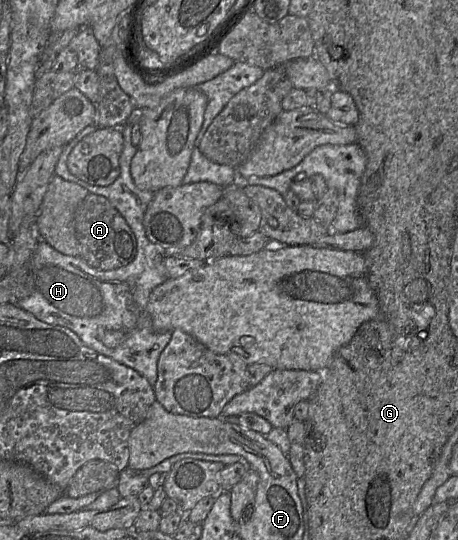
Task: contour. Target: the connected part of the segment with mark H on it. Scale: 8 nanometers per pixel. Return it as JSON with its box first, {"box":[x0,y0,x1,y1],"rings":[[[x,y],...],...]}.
{"box":[16,124,171,387],"rings":[[[95,124],[84,128],[64,146],[54,174],[77,183],[89,193],[103,196],[110,202],[135,235],[135,258],[121,268],[104,271],[89,265],[81,256],[65,255],[40,239],[30,259],[31,294],[16,304],[41,321],[71,329],[84,345],[136,370],[154,387],[157,381],[158,359],[171,339],[171,332],[154,330],[148,311],[148,299],[153,289],[168,277],[163,266],[166,254],[148,239],[143,225],[145,211],[155,192],[139,189],[130,174],[130,163],[137,151],[131,137],[134,125],[136,124],[114,127],[122,130],[124,146],[119,160],[120,174],[111,185],[91,185],[68,169],[67,161],[72,149],[85,136],[99,128]]]}

